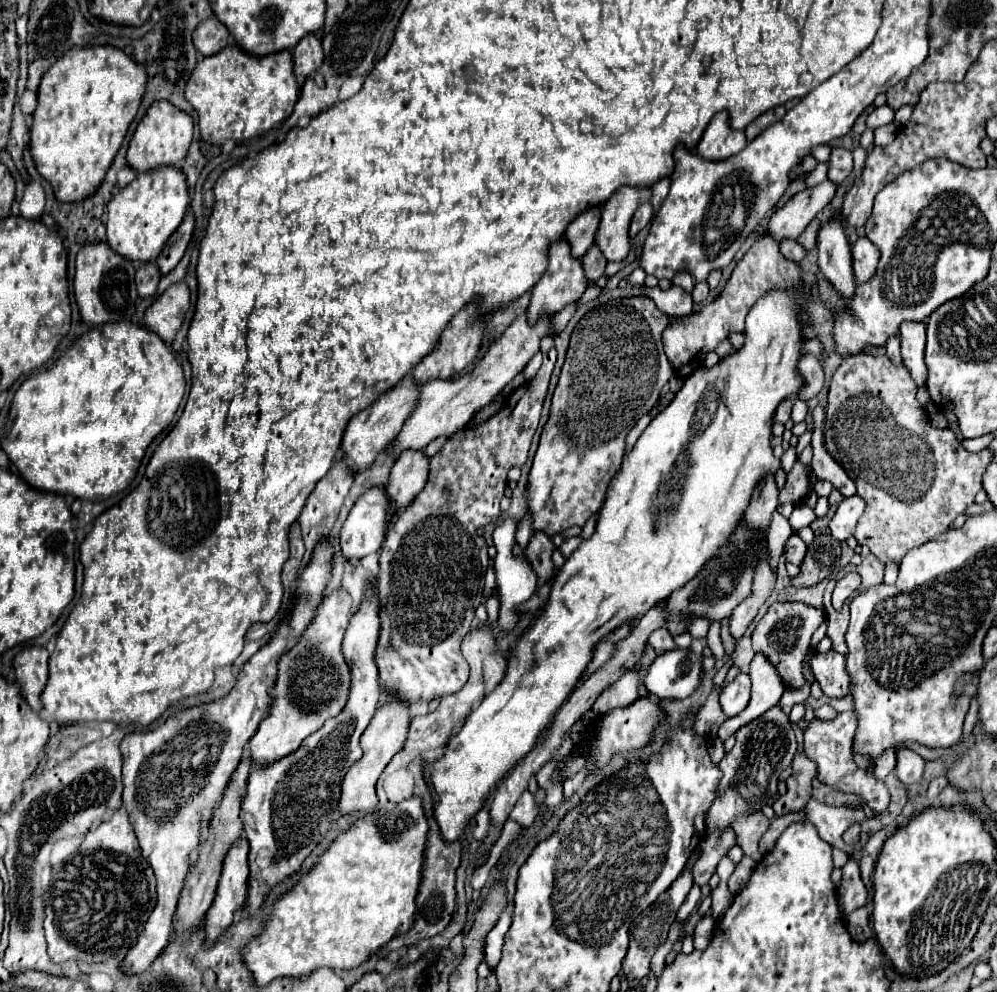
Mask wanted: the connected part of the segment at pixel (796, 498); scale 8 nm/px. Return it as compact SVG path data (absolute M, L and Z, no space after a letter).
M800 461L794 463L792 471L788 473L788 479L786 479L786 485L784 489L780 491L780 497L778 497L778 503L784 505L784 503L802 503L804 497L808 495L808 475L806 475L806 469Z

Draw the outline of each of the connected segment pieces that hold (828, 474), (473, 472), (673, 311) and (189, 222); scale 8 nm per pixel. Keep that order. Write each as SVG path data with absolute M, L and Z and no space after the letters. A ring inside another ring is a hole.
M817 406L812 411L814 428L812 433L812 451L814 451L814 459L812 459L812 469L816 473L818 479L828 479L844 497L856 495L856 483L848 477L848 473L842 469L842 465L828 453L826 445L824 445L823 425L825 419L825 411L822 407Z
M550 349L544 355L538 373L514 393L510 393L496 415L476 427L462 427L454 435L450 435L444 447L430 459L430 477L426 487L392 523L380 551L380 571L376 575L380 601L380 641L376 649L376 665L380 675L380 689L386 699L396 697L412 707L418 701L430 703L432 699L456 693L468 681L470 667L460 649L430 647L442 647L446 641L458 641L460 647L460 641L472 627L472 621L476 617L474 611L484 599L484 573L488 567L488 547L478 531L484 525L498 521L500 517L500 499L504 497L506 473L512 467L522 467L526 463L554 363L556 349ZM444 487L450 489L450 499L444 499Z
M642 285L642 291L648 299L652 299L656 303L656 307L662 313L666 313L670 317L684 317L694 311L692 297L682 287L670 287L668 291L662 291L660 287Z
M186 213L186 219L182 221L180 229L176 229L176 233L172 233L172 237L166 241L166 247L162 249L160 257L158 257L158 267L160 271L166 275L170 273L178 261L182 259L190 239L192 239L192 231L194 231L194 215L192 213Z

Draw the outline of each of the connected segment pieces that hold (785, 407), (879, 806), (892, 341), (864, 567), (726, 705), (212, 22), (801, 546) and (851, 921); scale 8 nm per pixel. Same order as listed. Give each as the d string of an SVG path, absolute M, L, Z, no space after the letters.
M786 399L786 401L782 401L782 405L776 409L774 421L784 425L786 421L790 421L790 411L792 411L792 399Z
M853 710L841 712L831 721L814 717L804 731L804 753L808 759L812 759L818 765L818 777L824 783L836 785L844 793L858 793L874 809L874 813L882 813L890 803L888 789L872 773L860 771L858 765L854 763L852 759L854 733L856 733L856 713Z
M890 337L886 343L886 355L890 361L894 361L894 365L902 365L902 357L900 357L900 341L898 337Z
M866 557L862 561L862 565L846 565L844 573L848 571L856 571L862 577L862 593L868 591L868 587L880 585L882 583L882 575L884 575L884 565L880 565L880 561L876 561L876 557Z
M740 673L732 683L728 683L720 693L720 707L726 717L736 717L746 709L750 701L750 677Z
M214 15L196 27L196 33L192 37L196 41L196 49L202 55L214 55L230 43L230 33L226 25L220 25L218 17Z
M792 533L790 539L786 541L784 553L786 553L786 561L790 561L792 565L800 565L806 555L806 543L796 533Z
M864 907L852 911L846 915L846 927L850 931L850 935L856 941L866 941L872 937L872 927L870 927L870 919L868 919L868 911Z

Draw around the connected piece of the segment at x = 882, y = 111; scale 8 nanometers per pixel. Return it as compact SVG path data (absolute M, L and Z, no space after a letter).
M884 105L884 107L876 107L870 115L868 115L868 127L870 129L876 129L876 127L882 127L882 125L888 125L894 121L894 109Z

